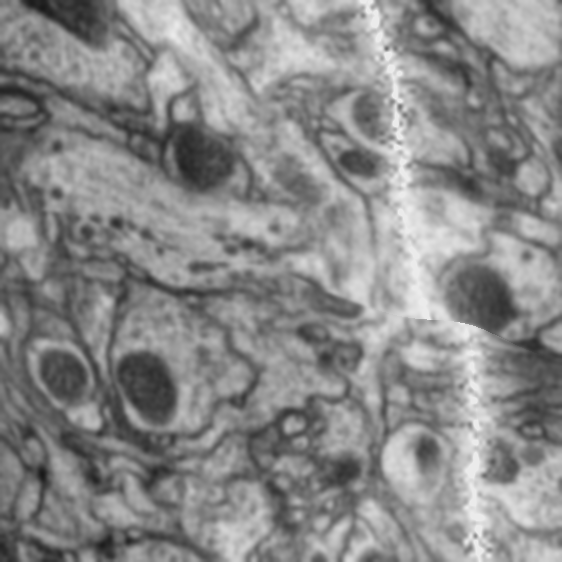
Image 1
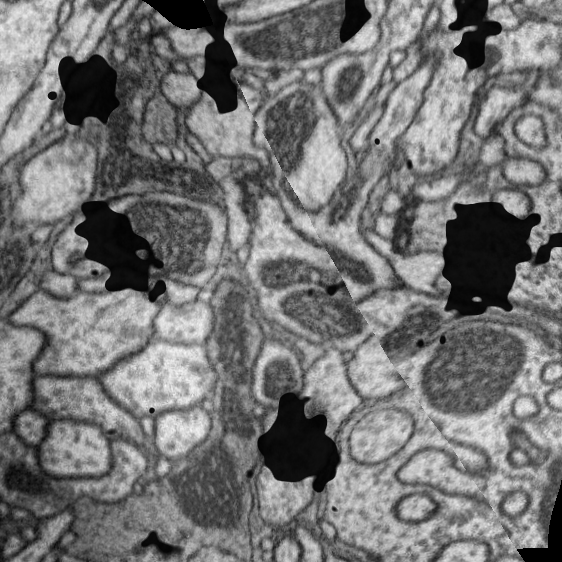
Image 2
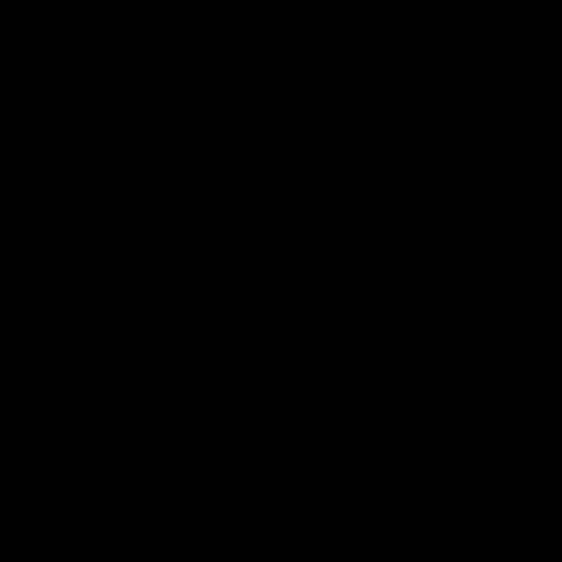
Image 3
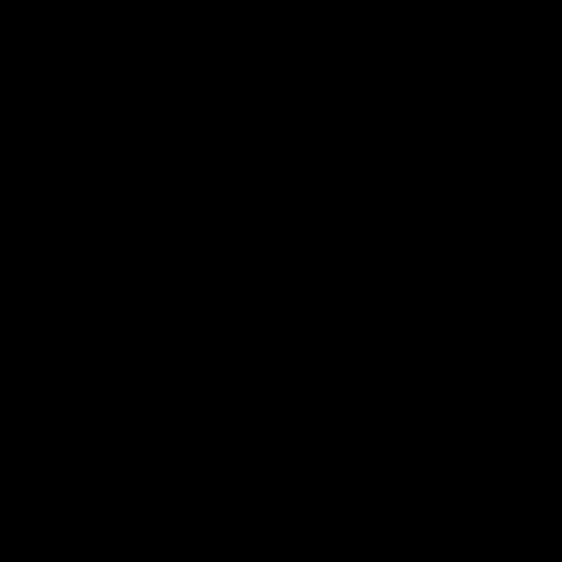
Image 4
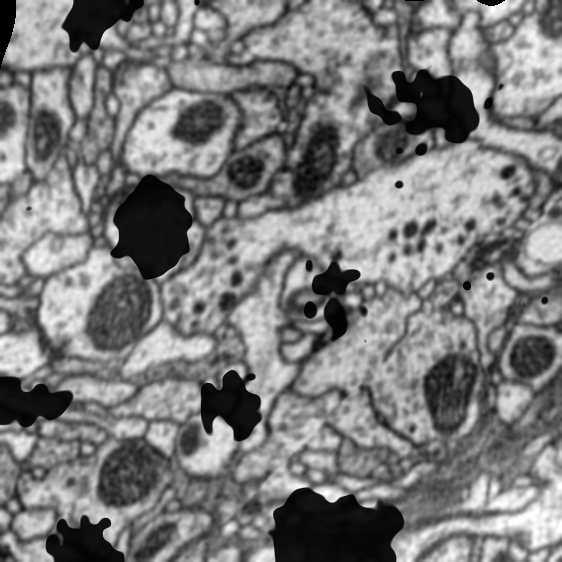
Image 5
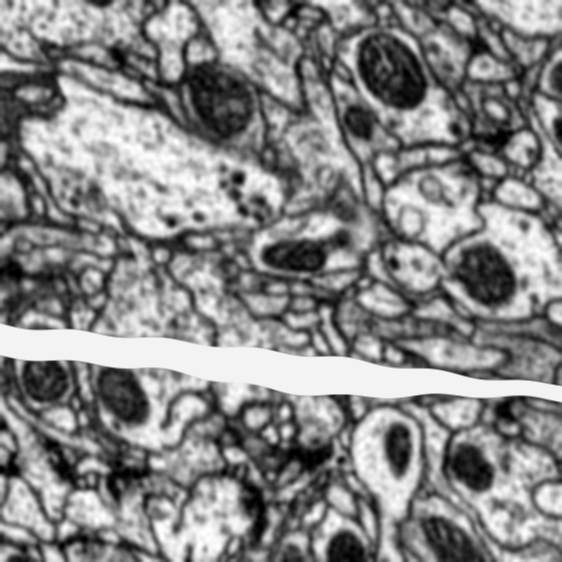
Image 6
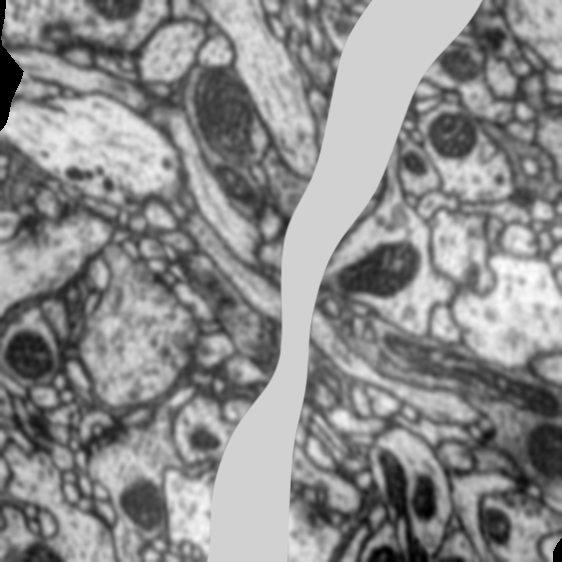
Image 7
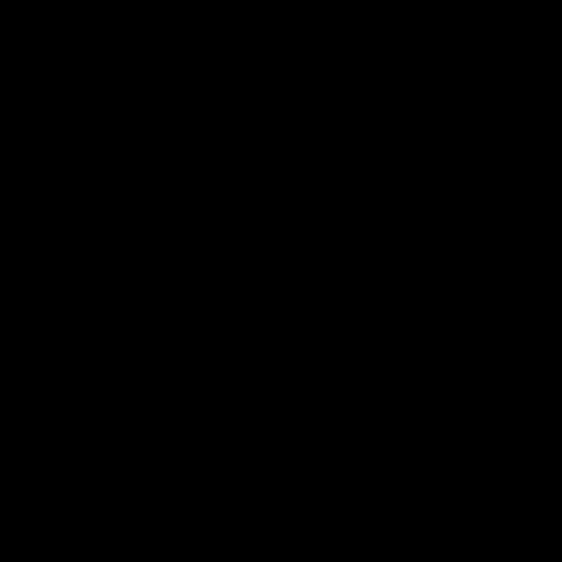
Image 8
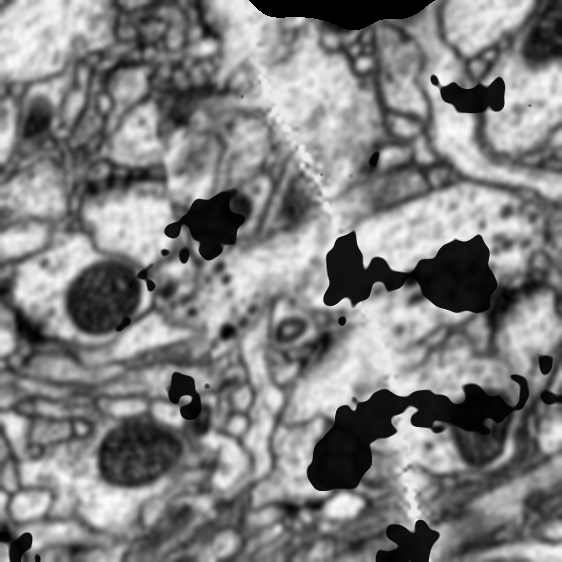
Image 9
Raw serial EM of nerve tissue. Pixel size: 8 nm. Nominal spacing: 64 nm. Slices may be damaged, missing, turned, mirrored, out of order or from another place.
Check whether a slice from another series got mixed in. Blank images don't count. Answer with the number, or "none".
2

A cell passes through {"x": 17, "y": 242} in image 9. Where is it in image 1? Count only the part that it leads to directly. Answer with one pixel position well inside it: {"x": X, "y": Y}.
{"x": 527, "y": 226}

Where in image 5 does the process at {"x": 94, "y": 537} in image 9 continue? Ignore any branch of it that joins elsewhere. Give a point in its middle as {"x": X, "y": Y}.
{"x": 41, "y": 560}

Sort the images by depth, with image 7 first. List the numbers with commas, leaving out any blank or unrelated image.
7, 6, 1, 5, 9

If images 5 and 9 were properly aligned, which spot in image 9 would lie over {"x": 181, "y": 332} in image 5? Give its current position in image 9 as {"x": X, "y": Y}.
{"x": 178, "y": 319}

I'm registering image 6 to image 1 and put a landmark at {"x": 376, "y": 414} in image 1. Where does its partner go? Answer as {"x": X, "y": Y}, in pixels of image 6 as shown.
{"x": 342, "y": 399}

